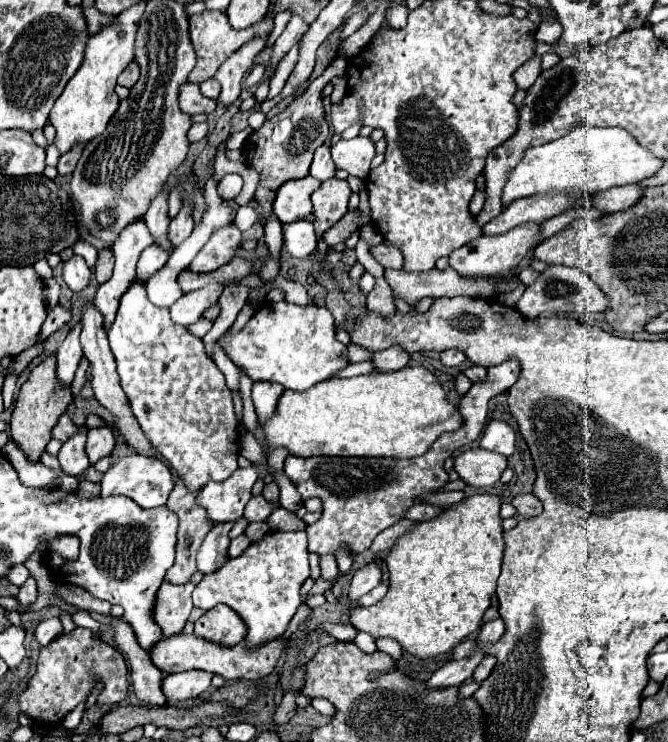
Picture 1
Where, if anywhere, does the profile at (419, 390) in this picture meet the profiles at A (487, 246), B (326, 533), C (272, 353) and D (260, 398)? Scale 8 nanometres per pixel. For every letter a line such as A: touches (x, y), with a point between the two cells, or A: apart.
A: apart
B: touches (386, 457)
C: touches (308, 388)
D: touches (275, 409)

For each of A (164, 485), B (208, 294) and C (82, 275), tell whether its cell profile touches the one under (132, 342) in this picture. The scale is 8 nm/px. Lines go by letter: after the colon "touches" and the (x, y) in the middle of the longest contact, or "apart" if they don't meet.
A: touches (168, 466)
B: touches (173, 319)
C: apart

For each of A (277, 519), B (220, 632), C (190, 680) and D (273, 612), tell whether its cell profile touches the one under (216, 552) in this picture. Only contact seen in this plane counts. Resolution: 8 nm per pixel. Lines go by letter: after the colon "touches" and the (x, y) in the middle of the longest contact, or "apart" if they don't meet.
A: apart
B: apart
C: apart
D: touches (218, 568)

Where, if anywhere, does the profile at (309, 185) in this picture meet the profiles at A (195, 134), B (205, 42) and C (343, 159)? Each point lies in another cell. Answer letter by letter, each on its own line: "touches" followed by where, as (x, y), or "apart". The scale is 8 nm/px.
A: apart
B: apart
C: apart

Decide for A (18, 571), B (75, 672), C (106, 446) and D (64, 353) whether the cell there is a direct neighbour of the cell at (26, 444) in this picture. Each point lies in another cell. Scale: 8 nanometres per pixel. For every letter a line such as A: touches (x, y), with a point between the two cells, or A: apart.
A: apart
B: apart
C: apart
D: touches (56, 373)

